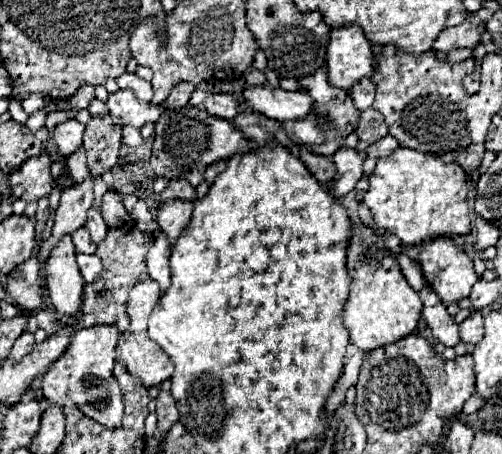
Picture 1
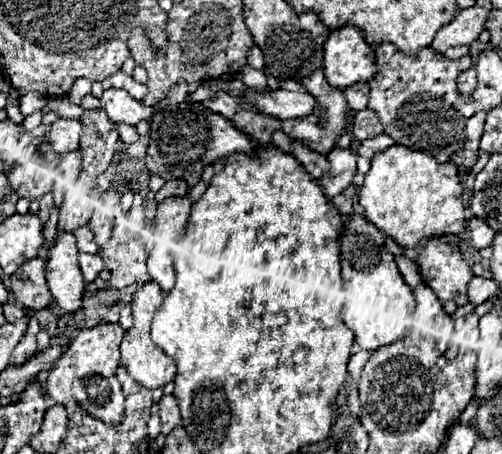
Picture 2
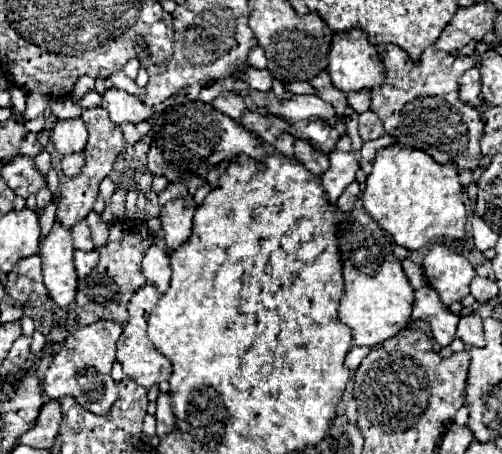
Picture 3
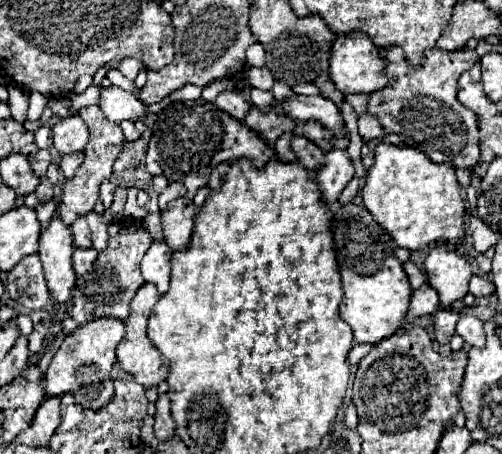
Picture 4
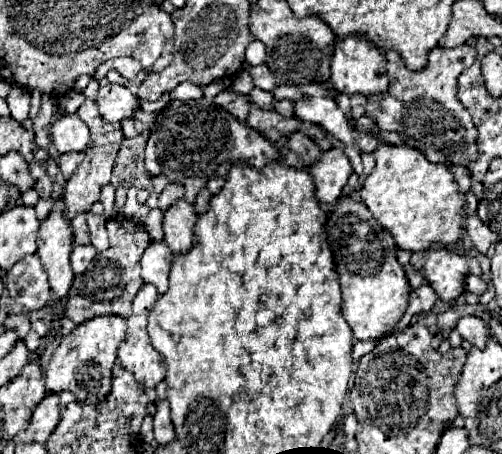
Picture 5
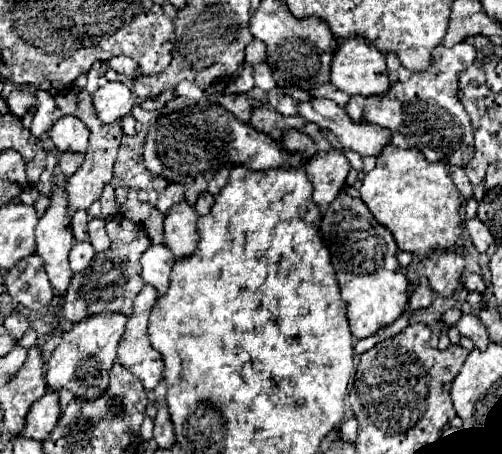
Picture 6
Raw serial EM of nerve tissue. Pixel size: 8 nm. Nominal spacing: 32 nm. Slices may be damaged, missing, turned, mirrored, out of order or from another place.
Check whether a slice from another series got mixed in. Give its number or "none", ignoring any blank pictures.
none

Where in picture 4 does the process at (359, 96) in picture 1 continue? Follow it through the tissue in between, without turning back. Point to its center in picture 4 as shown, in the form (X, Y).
(359, 102)

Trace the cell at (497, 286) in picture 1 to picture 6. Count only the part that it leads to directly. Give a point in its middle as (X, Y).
(475, 283)

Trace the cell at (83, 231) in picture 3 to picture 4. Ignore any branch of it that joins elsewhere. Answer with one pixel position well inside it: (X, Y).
(81, 234)

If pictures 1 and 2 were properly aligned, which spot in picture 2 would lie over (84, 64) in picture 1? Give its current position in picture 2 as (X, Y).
(80, 63)

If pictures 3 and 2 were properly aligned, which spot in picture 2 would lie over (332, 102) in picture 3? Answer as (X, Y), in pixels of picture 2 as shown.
(328, 101)

